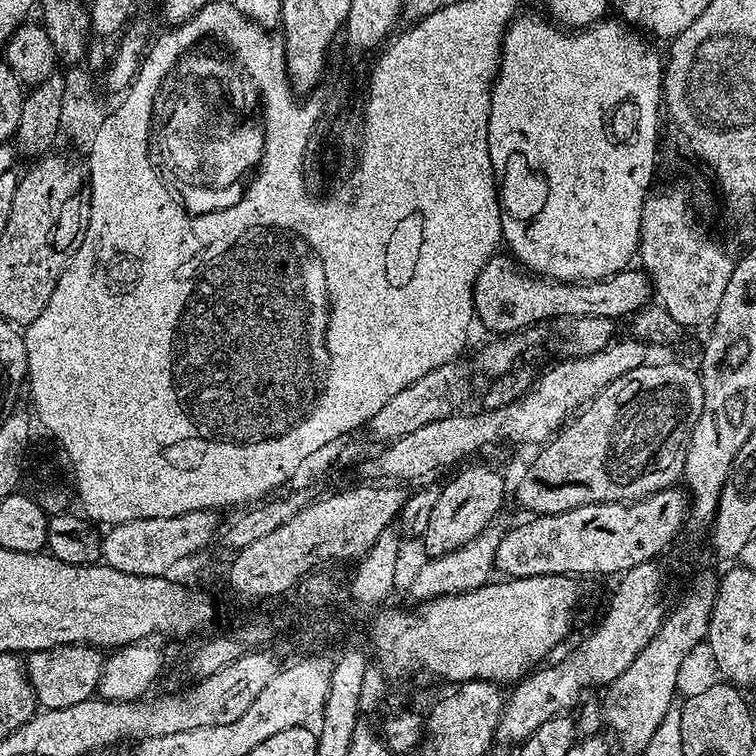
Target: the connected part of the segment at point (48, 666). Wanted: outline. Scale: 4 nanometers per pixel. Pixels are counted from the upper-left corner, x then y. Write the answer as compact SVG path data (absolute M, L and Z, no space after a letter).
M63 644L27 653L28 681L32 683L37 705L41 709L62 708L95 697L105 657L101 649L90 644Z

